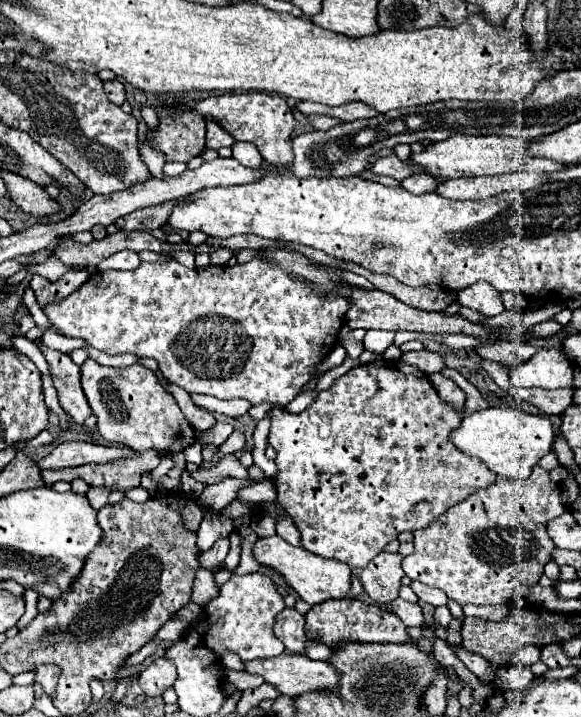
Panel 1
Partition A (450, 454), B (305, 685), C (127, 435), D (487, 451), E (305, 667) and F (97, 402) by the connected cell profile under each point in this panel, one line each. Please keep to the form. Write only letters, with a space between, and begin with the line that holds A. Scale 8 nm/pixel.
A
B E
C F
D

